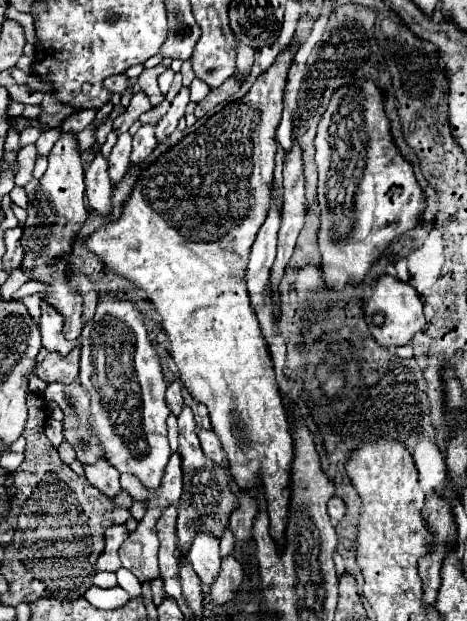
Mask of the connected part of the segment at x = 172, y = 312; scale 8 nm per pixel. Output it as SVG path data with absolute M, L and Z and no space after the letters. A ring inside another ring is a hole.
M288 47L286 53L282 53L276 63L254 81L252 89L242 99L226 103L196 131L184 135L176 145L164 151L154 163L146 163L122 205L122 215L84 239L86 249L92 251L108 271L132 281L148 295L148 299L152 299L156 313L162 317L162 329L168 337L170 357L178 367L180 381L196 401L208 407L212 429L226 451L234 483L240 489L256 489L260 481L264 487L270 535L274 535L278 543L284 539L288 517L286 507L294 451L266 339L262 339L256 311L250 307L250 295L246 295L244 273L250 259L250 247L270 205L276 127L282 115L282 93L292 57L294 53Z

